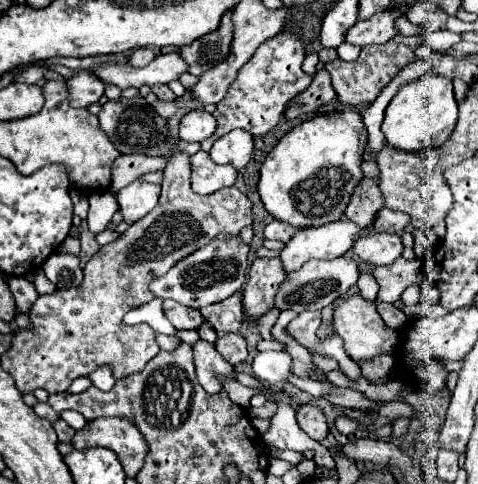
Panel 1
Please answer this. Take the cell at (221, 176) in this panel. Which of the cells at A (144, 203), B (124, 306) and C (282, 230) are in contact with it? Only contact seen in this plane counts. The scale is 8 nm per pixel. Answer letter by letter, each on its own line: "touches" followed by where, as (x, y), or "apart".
A: apart
B: touches (195, 191)
C: apart

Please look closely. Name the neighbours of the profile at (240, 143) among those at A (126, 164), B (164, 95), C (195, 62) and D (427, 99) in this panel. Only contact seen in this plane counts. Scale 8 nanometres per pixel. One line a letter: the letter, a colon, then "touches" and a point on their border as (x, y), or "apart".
A: apart
B: apart
C: apart
D: apart

